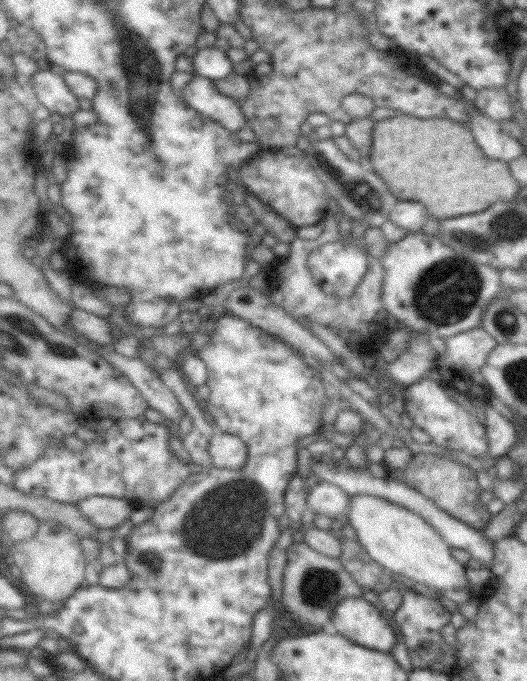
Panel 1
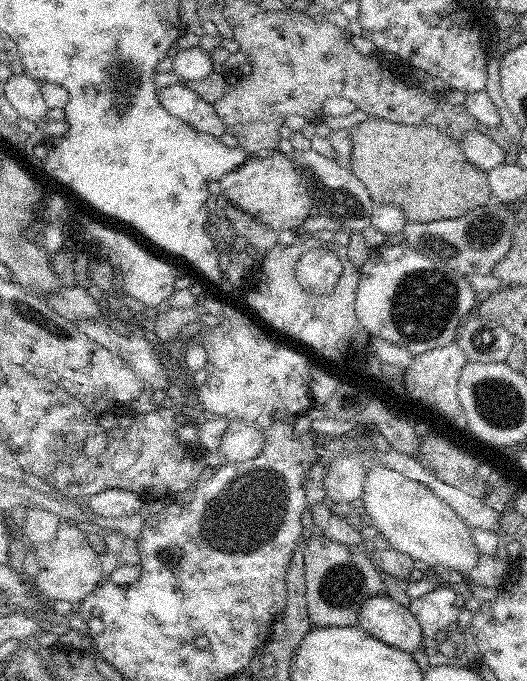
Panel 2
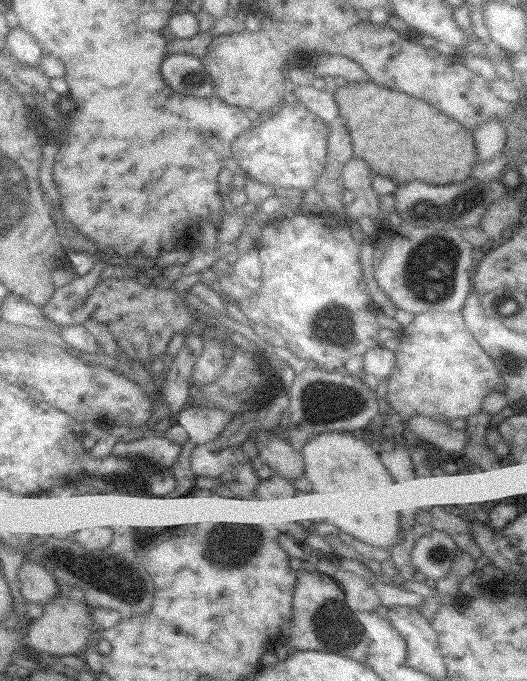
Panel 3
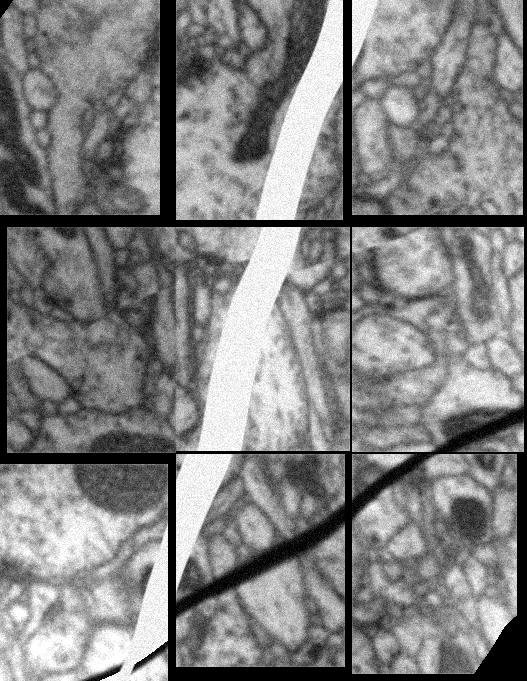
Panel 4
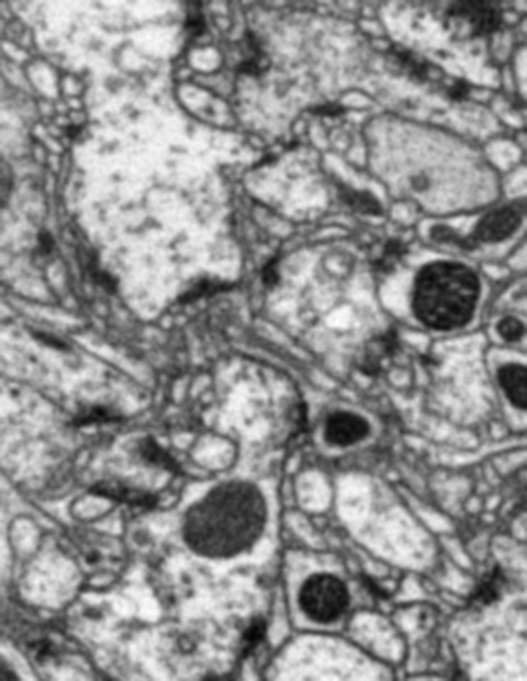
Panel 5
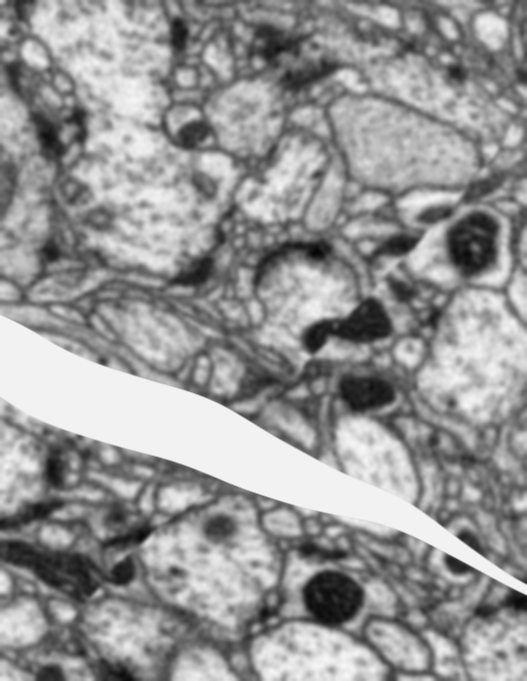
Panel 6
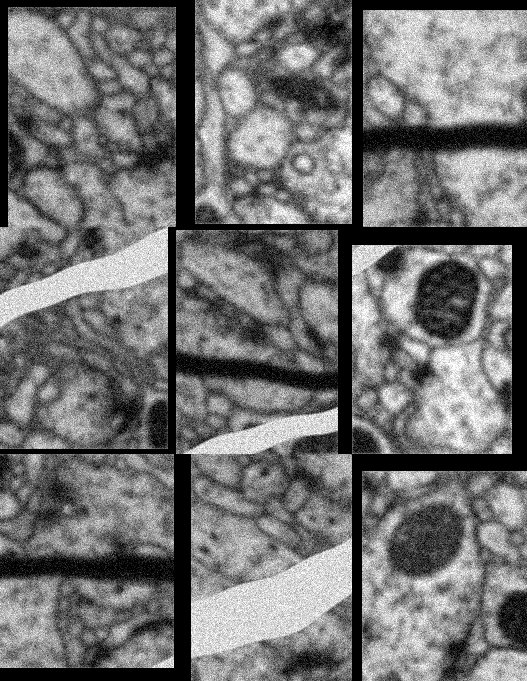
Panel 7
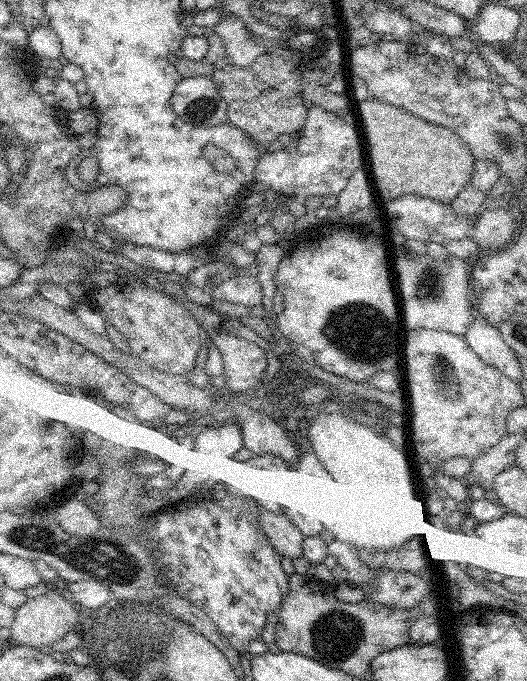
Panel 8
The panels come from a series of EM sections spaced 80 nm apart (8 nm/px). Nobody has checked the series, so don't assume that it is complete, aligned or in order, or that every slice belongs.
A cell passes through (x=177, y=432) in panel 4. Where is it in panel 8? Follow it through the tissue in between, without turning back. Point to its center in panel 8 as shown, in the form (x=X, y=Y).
(x=214, y=448)

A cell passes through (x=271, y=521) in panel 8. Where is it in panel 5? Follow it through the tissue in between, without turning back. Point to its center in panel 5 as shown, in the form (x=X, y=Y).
(x=296, y=522)

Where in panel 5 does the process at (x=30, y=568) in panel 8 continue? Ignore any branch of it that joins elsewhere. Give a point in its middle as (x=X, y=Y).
(x=27, y=535)

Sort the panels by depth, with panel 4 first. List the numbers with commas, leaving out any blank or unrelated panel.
4, 1, 2, 5, 7, 3, 6, 8

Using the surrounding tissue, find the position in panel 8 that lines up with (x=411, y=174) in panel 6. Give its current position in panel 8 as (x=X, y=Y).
(x=405, y=180)

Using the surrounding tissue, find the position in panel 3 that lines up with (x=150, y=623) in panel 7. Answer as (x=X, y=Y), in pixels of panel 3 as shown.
(x=313, y=210)

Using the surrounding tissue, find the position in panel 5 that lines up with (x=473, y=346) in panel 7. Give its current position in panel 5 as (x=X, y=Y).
(x=471, y=339)

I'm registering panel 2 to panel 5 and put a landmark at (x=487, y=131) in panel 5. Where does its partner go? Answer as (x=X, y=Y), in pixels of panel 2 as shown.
(x=470, y=134)

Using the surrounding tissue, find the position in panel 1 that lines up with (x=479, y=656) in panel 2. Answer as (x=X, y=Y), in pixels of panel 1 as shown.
(x=459, y=664)

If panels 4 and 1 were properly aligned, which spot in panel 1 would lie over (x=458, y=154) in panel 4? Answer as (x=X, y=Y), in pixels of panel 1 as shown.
(x=286, y=71)

